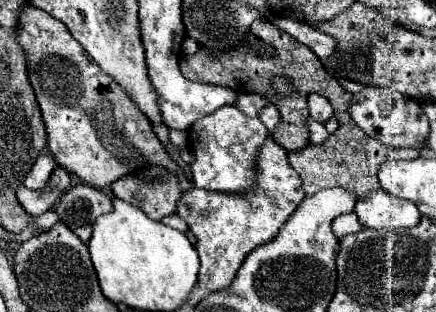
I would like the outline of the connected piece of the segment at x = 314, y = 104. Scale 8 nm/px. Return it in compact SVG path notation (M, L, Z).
M310 94L308 96L308 110L310 110L310 118L320 122L320 124L326 124L334 116L334 110L332 110L330 102L320 94Z

